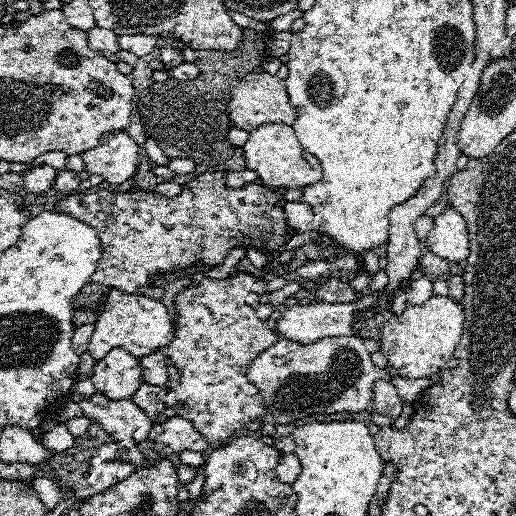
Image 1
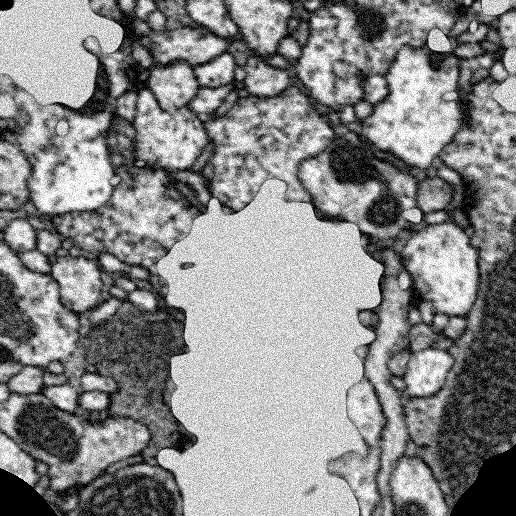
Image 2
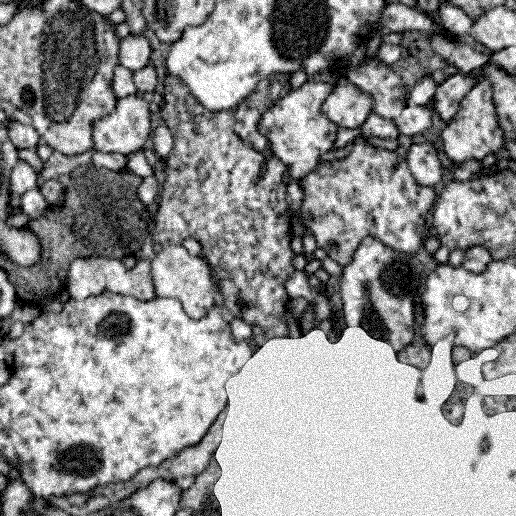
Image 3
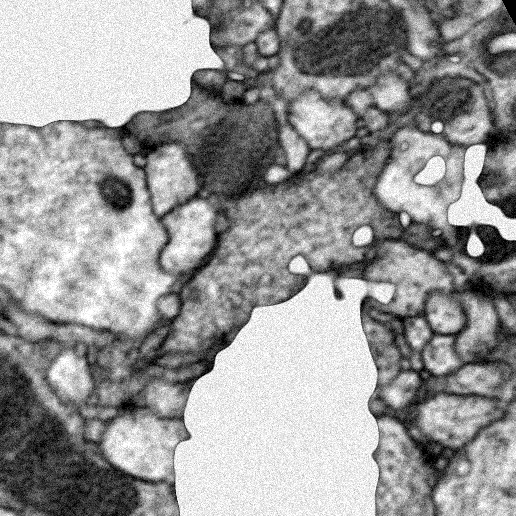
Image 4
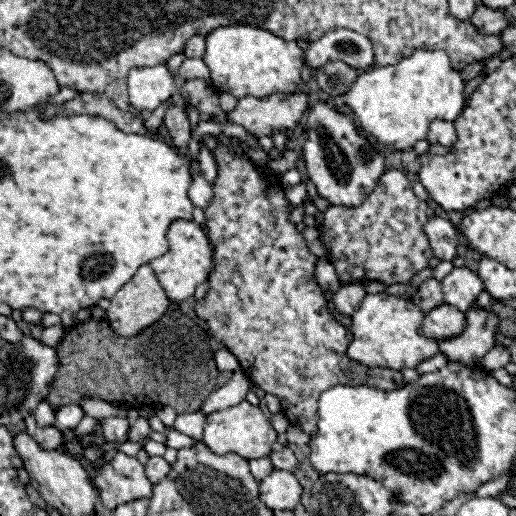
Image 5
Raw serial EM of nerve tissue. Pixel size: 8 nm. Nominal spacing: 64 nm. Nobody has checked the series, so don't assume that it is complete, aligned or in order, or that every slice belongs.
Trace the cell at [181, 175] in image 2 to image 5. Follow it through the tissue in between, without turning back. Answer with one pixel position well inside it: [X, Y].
[347, 300]

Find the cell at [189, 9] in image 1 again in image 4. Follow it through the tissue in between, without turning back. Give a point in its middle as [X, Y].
[234, 18]

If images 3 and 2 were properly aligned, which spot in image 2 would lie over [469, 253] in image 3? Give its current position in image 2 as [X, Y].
[364, 91]

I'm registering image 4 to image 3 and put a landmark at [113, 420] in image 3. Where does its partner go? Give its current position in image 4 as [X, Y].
[33, 237]

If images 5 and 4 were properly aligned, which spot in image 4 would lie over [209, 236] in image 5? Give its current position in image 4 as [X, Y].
[197, 272]

